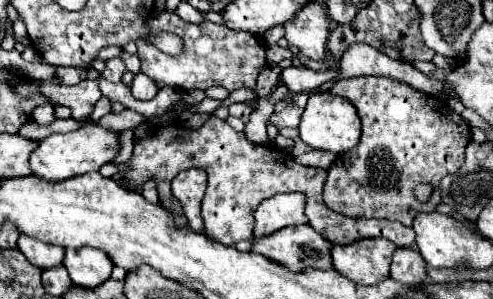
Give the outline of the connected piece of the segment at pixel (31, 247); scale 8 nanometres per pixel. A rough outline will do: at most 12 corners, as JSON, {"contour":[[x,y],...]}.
{"contour":[[19,236],[17,248],[33,266],[59,266],[63,246]]}

